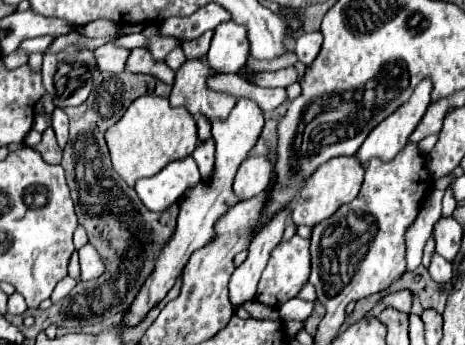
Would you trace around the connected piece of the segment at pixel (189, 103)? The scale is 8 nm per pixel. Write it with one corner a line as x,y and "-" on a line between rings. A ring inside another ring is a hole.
205,59
187,61
175,75
173,91
169,95
171,107
185,107
193,117
203,115
209,121
229,117
235,107
235,99
231,95
207,89
205,81
211,73
213,69

